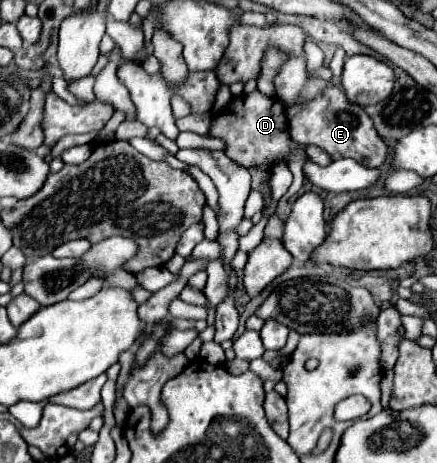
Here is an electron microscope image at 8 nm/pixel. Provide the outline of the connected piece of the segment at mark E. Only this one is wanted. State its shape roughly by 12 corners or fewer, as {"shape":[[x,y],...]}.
{"shape":[[338,86],[304,104],[290,136],[378,168],[384,140]]}

